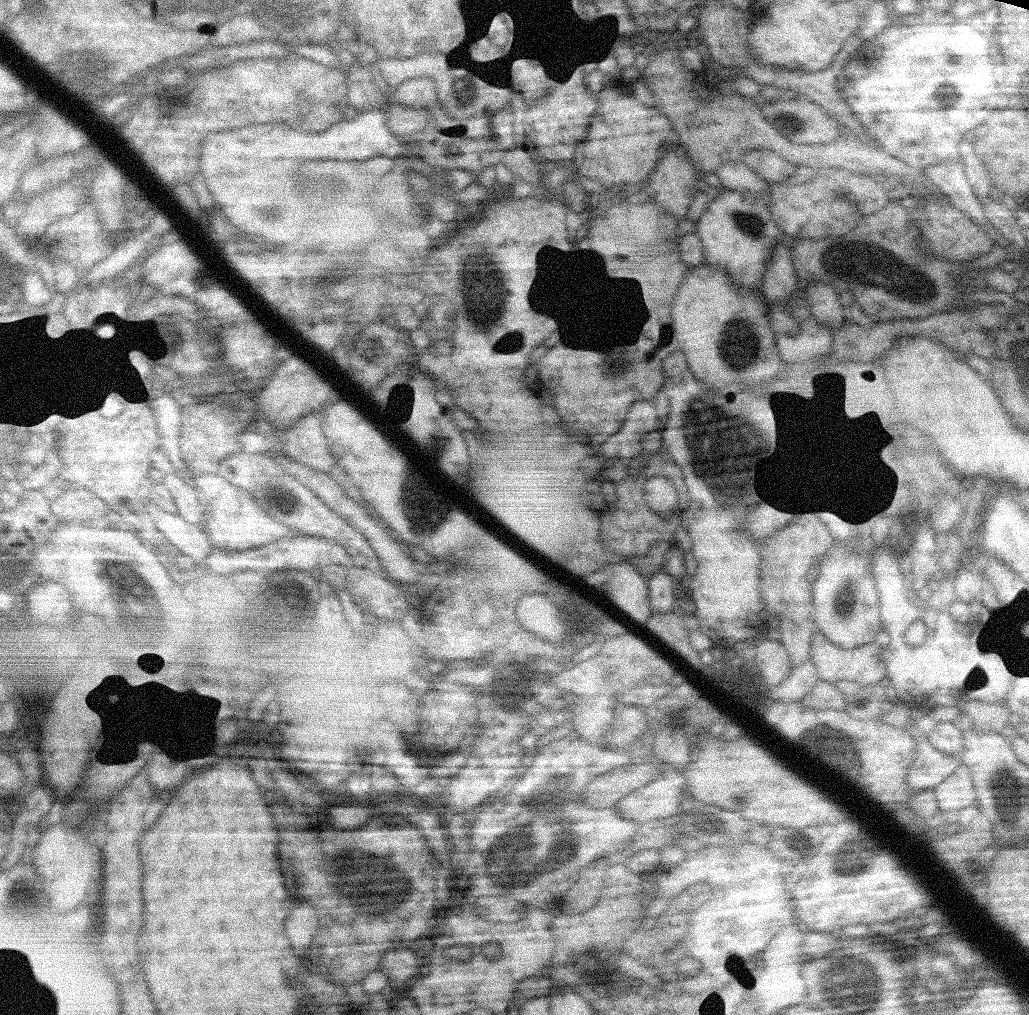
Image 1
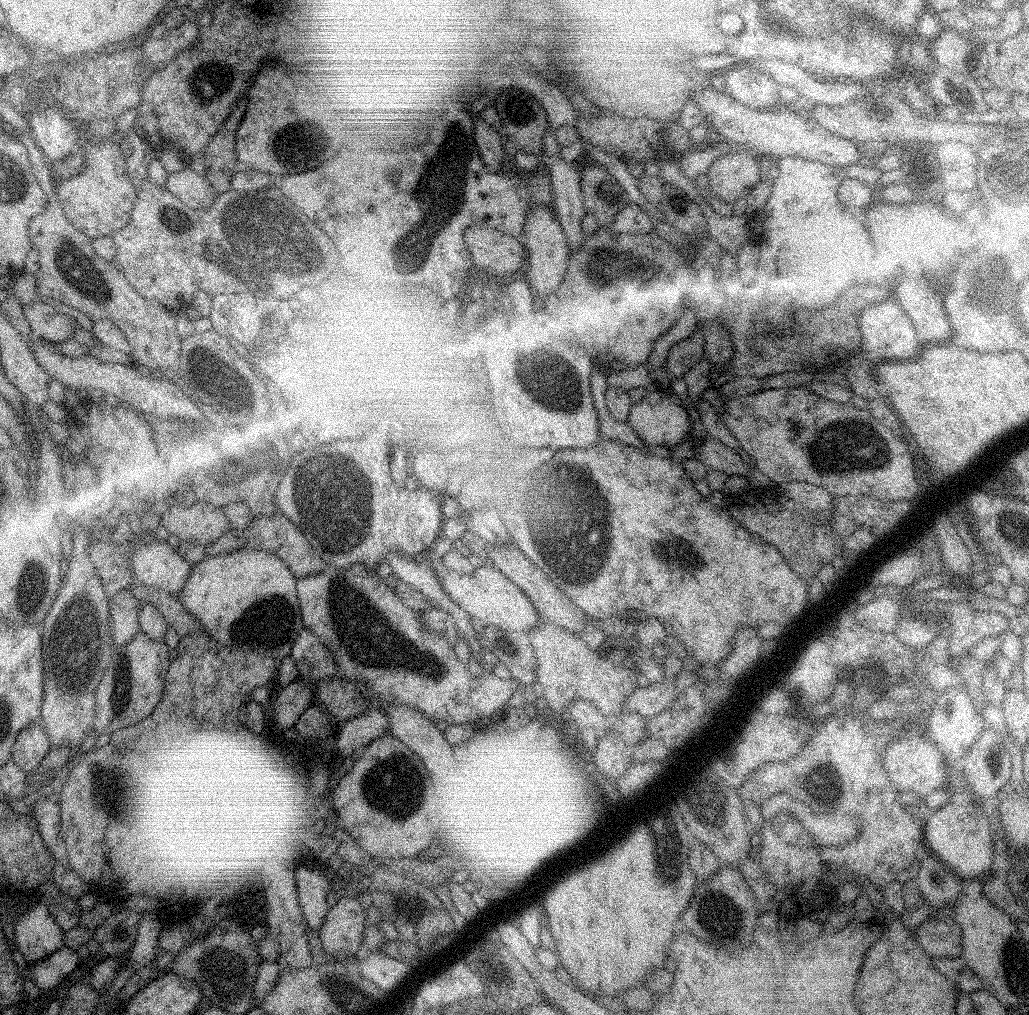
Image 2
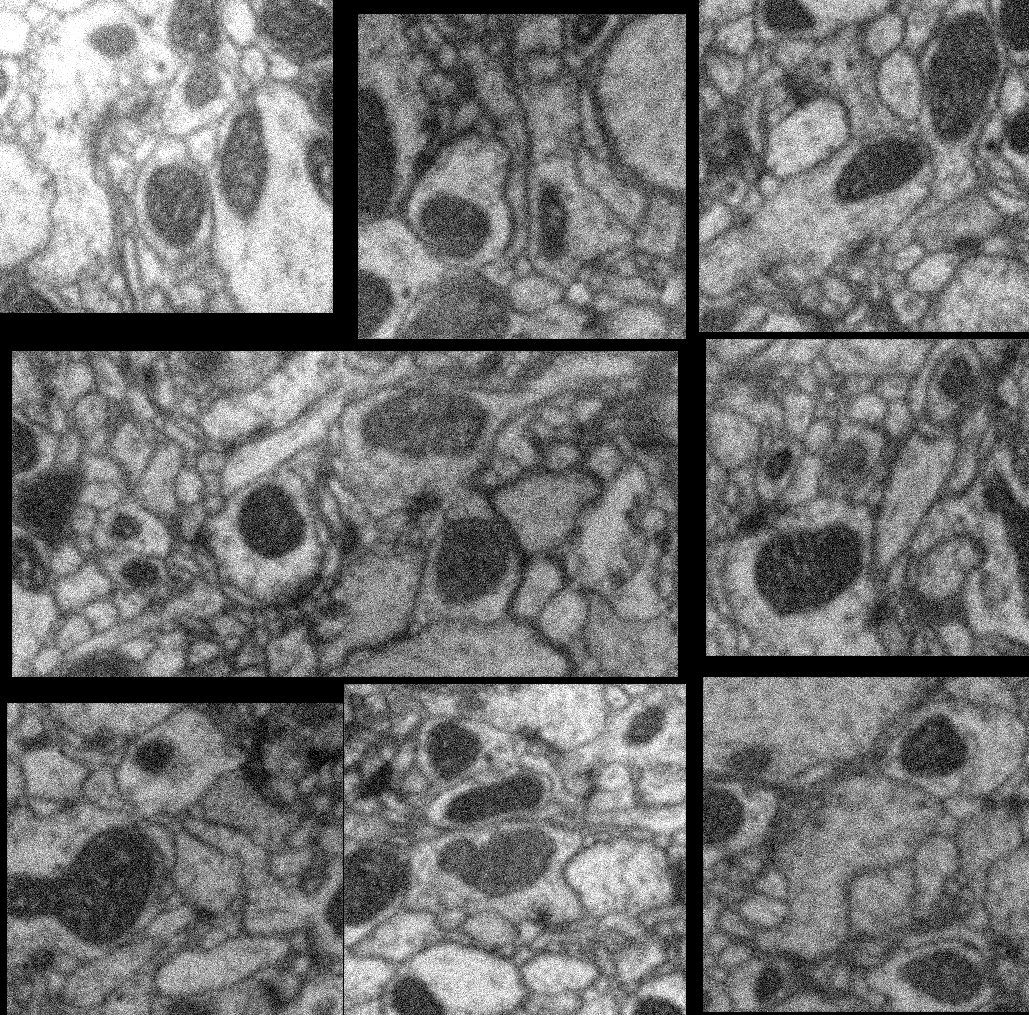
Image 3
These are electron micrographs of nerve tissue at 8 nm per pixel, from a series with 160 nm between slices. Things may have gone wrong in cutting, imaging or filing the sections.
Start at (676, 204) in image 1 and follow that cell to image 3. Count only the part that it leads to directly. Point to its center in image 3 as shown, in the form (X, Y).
(487, 930)

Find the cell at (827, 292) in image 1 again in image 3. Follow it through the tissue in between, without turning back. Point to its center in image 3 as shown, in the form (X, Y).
(729, 74)

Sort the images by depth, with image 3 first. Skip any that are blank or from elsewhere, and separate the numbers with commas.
3, 2, 1

